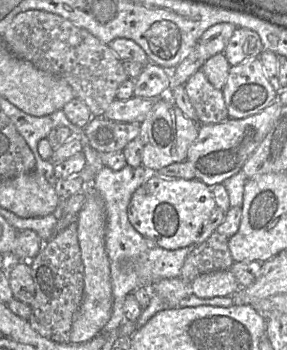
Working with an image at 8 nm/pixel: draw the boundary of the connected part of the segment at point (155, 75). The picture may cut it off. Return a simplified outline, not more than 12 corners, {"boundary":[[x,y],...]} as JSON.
{"boundary":[[147,63],[134,96],[157,99],[169,91],[170,72]]}

